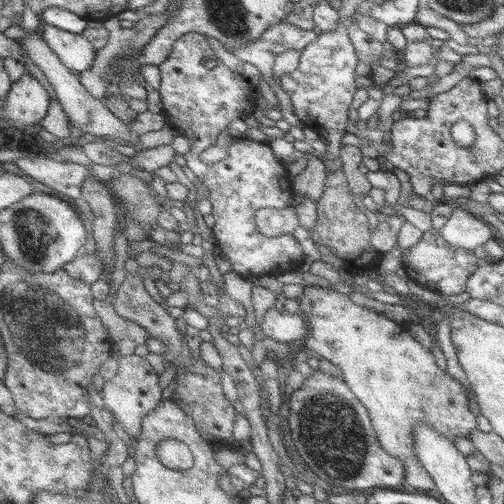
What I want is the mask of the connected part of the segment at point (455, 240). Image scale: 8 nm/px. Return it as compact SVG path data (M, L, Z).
M458 208L440 229L441 235L454 249L473 251L482 247L488 240L497 237L493 223L486 219L478 219L465 208Z

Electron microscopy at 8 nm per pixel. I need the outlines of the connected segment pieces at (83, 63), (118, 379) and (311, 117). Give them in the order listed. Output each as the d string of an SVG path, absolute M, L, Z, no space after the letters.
M45 24L41 31L62 62L72 70L84 73L97 62L99 49L86 36Z
M138 354L124 355L118 360L119 371L118 374L111 380L106 381L105 387L102 391L102 398L104 398L105 410L108 410L116 417L120 424L124 427L130 436L137 436L140 438L143 431L143 422L146 416L150 415L154 410L158 409L164 400L164 389L160 386L160 372L152 367L152 364L144 356Z
M356 15L343 18L336 30L318 35L318 38L302 51L298 70L281 78L282 87L292 97L298 117L307 127L330 142L325 157L328 160L341 158L342 139L346 132L352 130L350 110L359 89L356 68L360 66L360 57L349 30L356 22Z

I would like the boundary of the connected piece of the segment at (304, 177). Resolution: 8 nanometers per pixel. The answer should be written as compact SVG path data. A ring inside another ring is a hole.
M307 152L306 155L308 156L306 170L294 178L295 193L298 199L306 197L319 204L326 193L329 173L324 160L313 156L312 152Z

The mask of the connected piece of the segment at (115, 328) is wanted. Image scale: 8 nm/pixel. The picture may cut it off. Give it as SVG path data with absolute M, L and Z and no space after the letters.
M108 299L98 300L96 307L102 320L105 321L106 328L109 329L113 342L118 343L120 340L130 338L137 345L146 344L146 342L152 338L149 330L146 330L141 324L136 324L120 315L115 304L109 302Z

